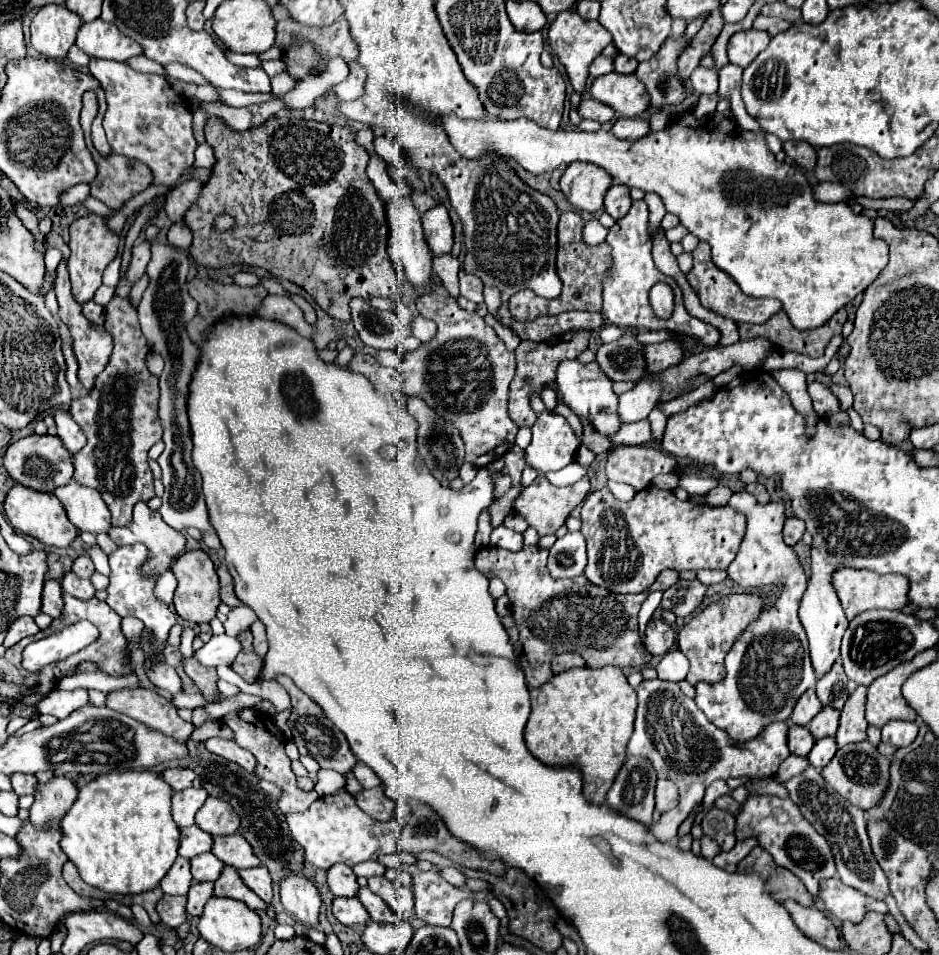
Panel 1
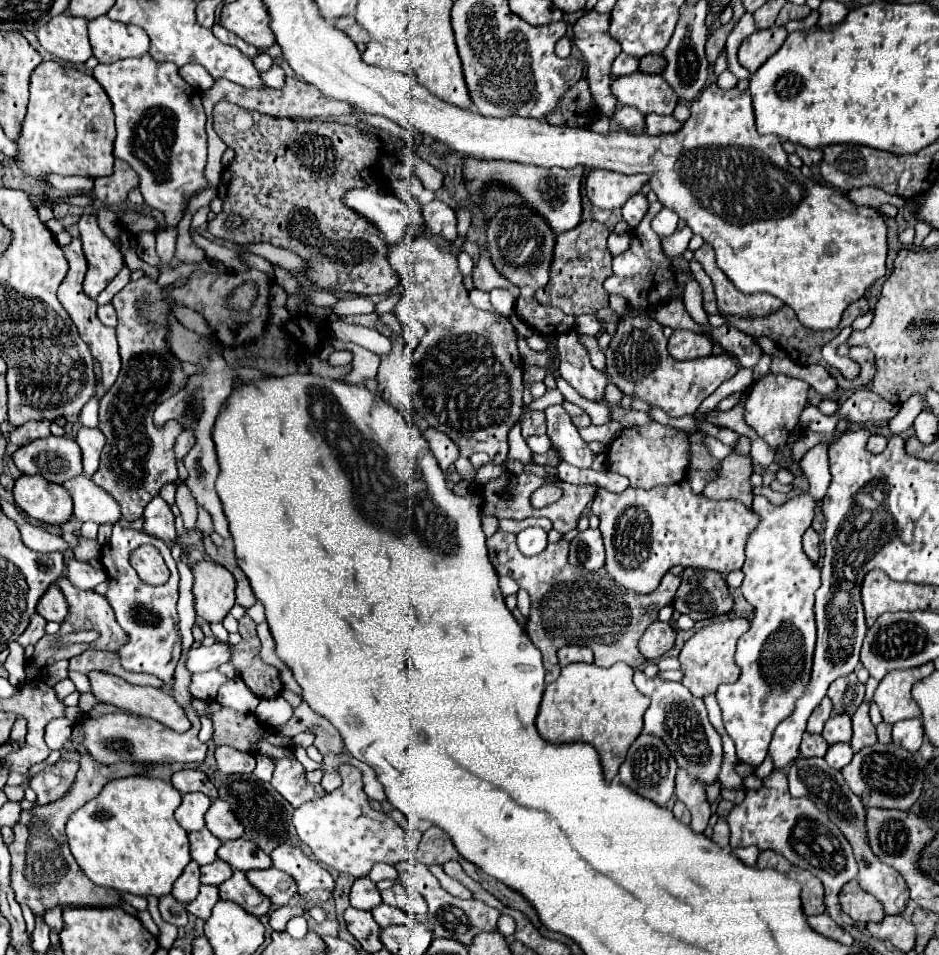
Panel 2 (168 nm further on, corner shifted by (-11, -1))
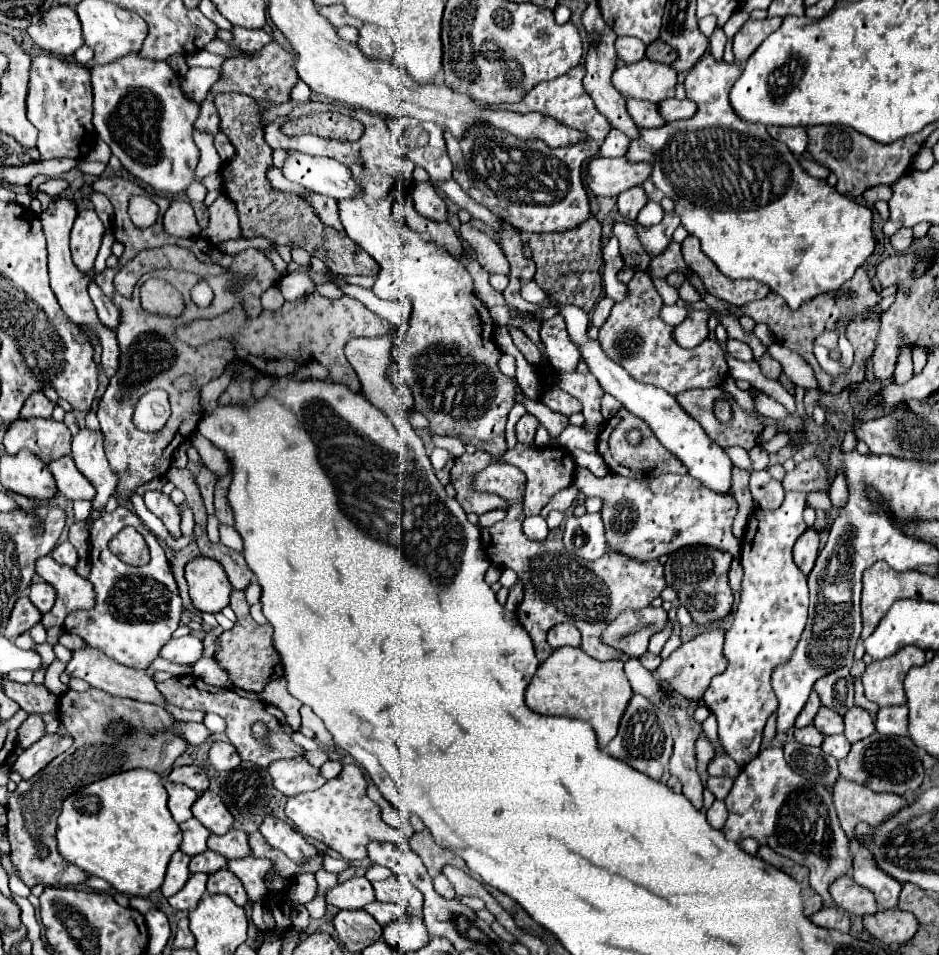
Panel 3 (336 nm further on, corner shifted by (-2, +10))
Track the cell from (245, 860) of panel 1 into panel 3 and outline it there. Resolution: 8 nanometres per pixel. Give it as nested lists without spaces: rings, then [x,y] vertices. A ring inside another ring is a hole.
[[[234,828],[230,832],[226,832],[224,836],[212,834],[208,838],[208,848],[222,854],[228,860],[246,858],[246,856],[252,854],[250,844],[248,844],[248,834],[242,832],[242,830],[234,830]]]

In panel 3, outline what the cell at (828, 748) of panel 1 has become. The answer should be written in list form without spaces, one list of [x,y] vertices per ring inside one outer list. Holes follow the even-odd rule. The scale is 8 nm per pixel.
[[[844,734],[838,736],[826,736],[822,742],[822,750],[830,756],[834,756],[836,760],[842,760],[848,752],[850,752],[850,742],[844,738]]]

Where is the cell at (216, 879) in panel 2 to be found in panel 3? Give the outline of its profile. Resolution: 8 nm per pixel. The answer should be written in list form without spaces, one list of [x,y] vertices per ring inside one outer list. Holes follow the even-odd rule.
[[[206,850],[198,856],[192,858],[190,862],[190,872],[204,872],[204,874],[214,874],[218,870],[222,870],[226,866],[226,858],[222,858],[220,854],[212,852],[212,850]]]

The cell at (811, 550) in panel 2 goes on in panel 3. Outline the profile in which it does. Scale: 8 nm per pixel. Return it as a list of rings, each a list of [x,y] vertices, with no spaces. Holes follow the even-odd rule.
[[[806,528],[806,532],[794,544],[794,562],[804,574],[808,574],[814,566],[814,560],[818,556],[818,544],[820,540],[814,528]]]

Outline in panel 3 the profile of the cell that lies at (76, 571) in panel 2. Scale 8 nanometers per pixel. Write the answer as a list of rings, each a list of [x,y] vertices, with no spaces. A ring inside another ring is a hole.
[[[66,540],[66,542],[62,542],[62,544],[58,544],[54,550],[52,550],[52,554],[50,554],[56,562],[60,562],[60,564],[66,564],[66,566],[76,566],[78,564],[78,554],[76,554],[76,550],[74,550],[74,546]]]

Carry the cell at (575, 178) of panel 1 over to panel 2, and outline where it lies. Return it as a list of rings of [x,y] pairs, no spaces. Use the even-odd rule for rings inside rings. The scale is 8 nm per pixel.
[[[593,169],[587,175],[585,191],[589,201],[599,209],[619,209],[629,197],[641,191],[649,181],[647,175],[619,175],[607,169]]]

